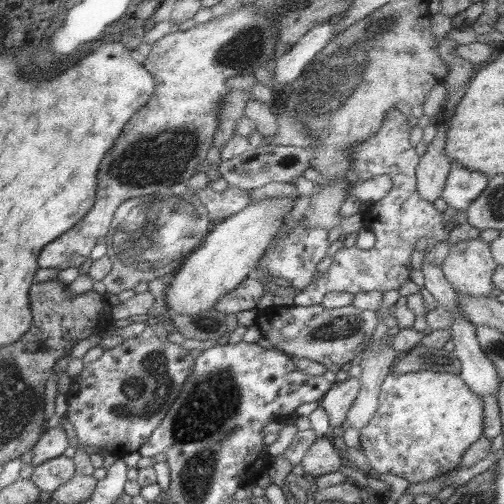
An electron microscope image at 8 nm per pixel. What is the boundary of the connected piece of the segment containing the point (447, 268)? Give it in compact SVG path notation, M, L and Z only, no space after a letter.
M480 238L449 244L440 269L444 278L459 295L494 297L498 292L492 283L495 262L489 244Z

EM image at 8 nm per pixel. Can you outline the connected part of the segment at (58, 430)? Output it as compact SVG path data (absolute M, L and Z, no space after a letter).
M54 423L48 426L35 441L32 446L31 465L39 466L51 460L62 456L63 450L68 446L65 431L62 427L57 427Z

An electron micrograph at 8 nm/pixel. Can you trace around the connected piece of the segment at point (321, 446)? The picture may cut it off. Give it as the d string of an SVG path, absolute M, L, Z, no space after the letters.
M321 437L316 438L303 453L300 466L305 473L316 478L337 472L344 463L341 451L333 445L331 438Z

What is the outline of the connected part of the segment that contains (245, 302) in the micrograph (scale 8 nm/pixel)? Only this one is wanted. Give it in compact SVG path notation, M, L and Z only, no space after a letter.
M247 277L231 292L221 296L212 308L223 315L235 314L252 308L256 309L257 302L259 302L259 298L263 294L264 290L261 281Z

